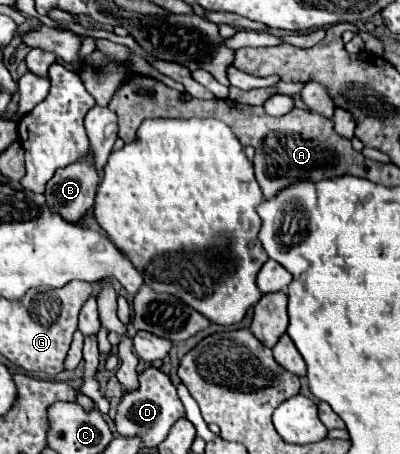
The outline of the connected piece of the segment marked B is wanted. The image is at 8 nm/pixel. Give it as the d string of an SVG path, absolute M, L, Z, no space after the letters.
M92 157L58 169L50 183L46 183L46 203L48 207L62 215L66 221L78 223L90 205L94 205L96 185L100 177L94 169Z

